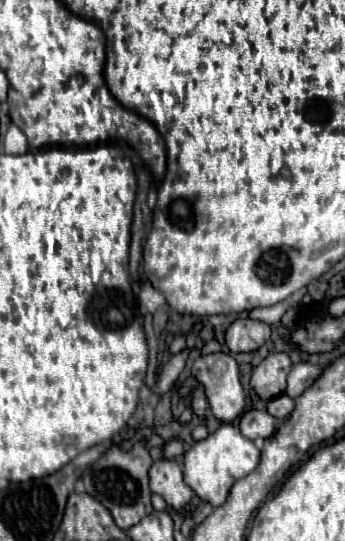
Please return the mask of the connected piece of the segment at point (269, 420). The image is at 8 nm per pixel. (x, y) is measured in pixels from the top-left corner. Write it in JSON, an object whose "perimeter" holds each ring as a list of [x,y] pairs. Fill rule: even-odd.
{"perimeter":[[[246,411],[242,417],[240,417],[240,431],[244,437],[248,439],[266,439],[274,433],[274,417],[268,415],[268,411]]]}

